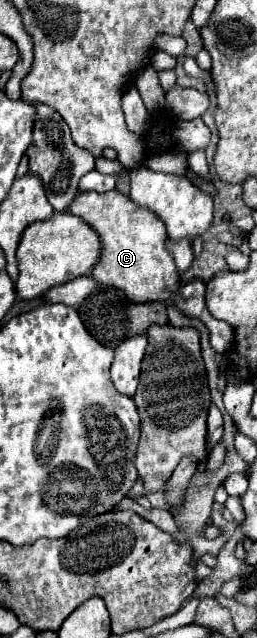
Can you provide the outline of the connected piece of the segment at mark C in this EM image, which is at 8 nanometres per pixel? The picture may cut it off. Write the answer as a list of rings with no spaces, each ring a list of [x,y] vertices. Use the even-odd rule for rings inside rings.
[[[117,189],[107,193],[79,193],[69,211],[83,221],[87,221],[101,237],[101,261],[93,269],[93,279],[121,289],[129,301],[135,303],[153,303],[153,301],[171,301],[181,313],[191,319],[201,319],[209,329],[209,341],[217,353],[225,353],[233,343],[233,329],[229,323],[213,319],[209,309],[205,307],[205,283],[201,279],[193,279],[189,283],[181,283],[179,271],[175,267],[173,255],[167,251],[167,231],[165,223],[153,215],[149,209],[137,207],[127,195]]]

